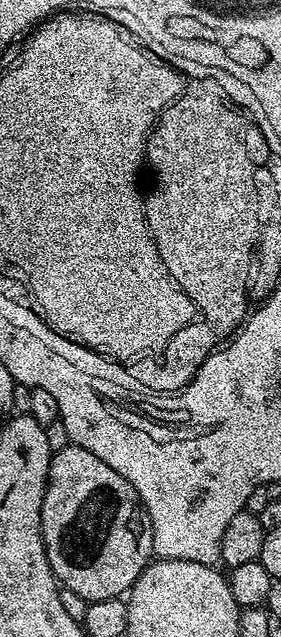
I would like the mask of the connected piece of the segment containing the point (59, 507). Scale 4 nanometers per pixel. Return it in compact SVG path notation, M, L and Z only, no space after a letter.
M69 445L55 452L48 470L48 487L42 501L40 528L44 534L44 548L52 571L61 587L69 587L86 600L118 599L131 591L138 578L153 558L152 522L148 510L140 502L138 493L106 461L98 461L94 453Z

